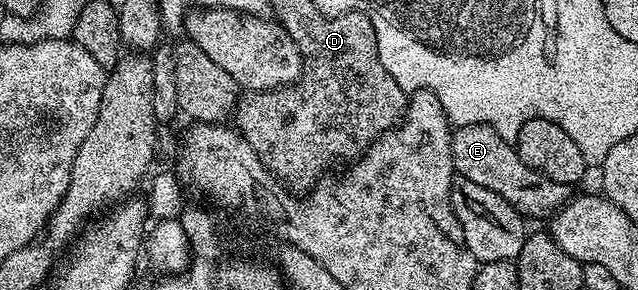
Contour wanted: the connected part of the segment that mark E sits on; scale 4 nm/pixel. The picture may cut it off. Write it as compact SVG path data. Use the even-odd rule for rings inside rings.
M488 124L459 125L452 134L450 154L455 175L470 178L470 182L478 182L478 186L494 190L494 194L502 194L502 198L506 198L506 202L510 202L510 206L514 206L525 218L551 217L570 199L569 185L554 182L538 170L526 166L526 162L520 160L515 147L509 141L503 140Z

